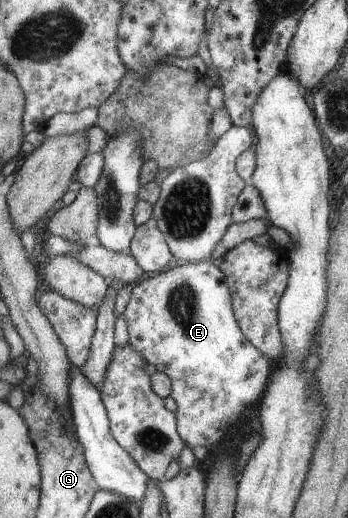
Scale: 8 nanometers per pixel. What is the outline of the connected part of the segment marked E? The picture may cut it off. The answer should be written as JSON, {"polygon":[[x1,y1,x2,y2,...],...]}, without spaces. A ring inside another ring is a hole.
{"polygon":[[201,259,197,262,192,263,177,263,173,266,168,266,162,271,156,274,149,274,149,277,144,277,143,279,137,281,136,285,132,286,131,294,129,295,129,300,125,306,122,315,125,318,126,329,128,334,129,346,133,351,139,353,146,363,153,364,156,370,163,372,170,378,170,397,176,402,177,415,177,430,180,432,180,437,185,443,186,447,195,448,195,446,203,446,203,448,209,448,213,444,217,444,227,428,237,421,239,418,248,415,250,412,256,409,261,396,264,394,265,382,267,382,267,376,269,376,269,363,261,351,258,351,256,347,252,345,244,337,242,332,239,332,240,327,235,324,235,315,231,312,232,300,229,300,230,290,228,289,228,283,224,278,224,274,221,272,220,267,211,264,210,259]]}

